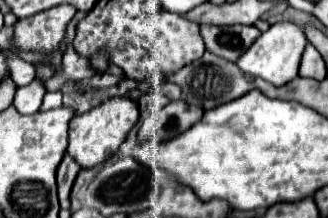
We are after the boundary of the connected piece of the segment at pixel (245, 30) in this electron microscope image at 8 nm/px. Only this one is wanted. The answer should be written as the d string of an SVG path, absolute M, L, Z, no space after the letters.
M202 25L200 29L206 49L232 63L236 63L240 55L246 53L248 47L260 37L260 31L254 25L232 25L232 27Z

